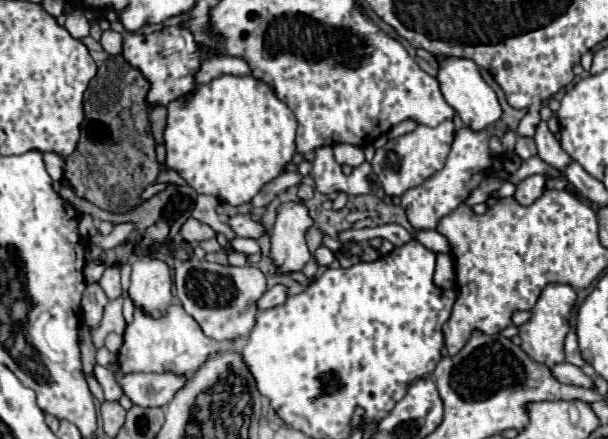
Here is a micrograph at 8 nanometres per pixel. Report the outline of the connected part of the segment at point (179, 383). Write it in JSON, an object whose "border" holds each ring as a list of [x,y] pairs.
{"border":[[[132,373],[122,375],[120,385],[124,393],[138,407],[164,407],[188,383],[190,375],[168,373]]]}

